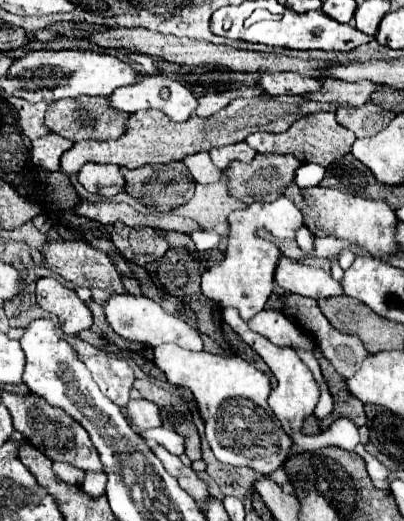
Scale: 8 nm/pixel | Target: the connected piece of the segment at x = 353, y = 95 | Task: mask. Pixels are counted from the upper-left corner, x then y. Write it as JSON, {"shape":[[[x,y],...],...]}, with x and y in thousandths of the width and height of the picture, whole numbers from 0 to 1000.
{"shape":[[[802,152],[797,155],[797,171],[782,179],[757,182],[772,194],[802,194],[802,198],[822,198],[822,194],[842,194],[842,198],[861,198],[861,202],[901,202],[916,182],[936,171],[936,163],[926,163],[921,155],[891,155],[891,159],[866,159],[866,155],[837,155],[837,152]]]}

